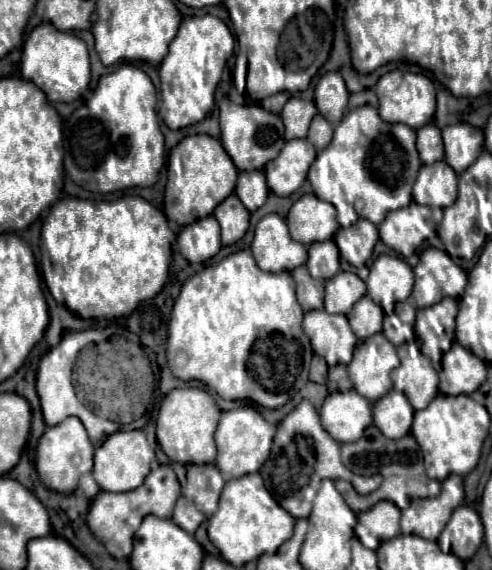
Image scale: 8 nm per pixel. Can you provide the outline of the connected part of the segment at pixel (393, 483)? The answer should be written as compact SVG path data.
M369 426L359 442L341 444L341 458L343 458L345 466L349 470L353 470L355 474L365 474L365 476L381 474L383 476L381 486L373 494L361 496L361 504L355 504L355 490L351 486L339 486L341 496L345 498L345 502L349 504L349 508L353 512L357 512L357 514L363 512L363 510L367 510L367 508L371 508L379 500L391 500L399 508L407 508L411 498L437 496L439 490L441 490L441 482L427 478L425 468L423 468L421 450L419 450L419 446L417 446L417 442L415 442L415 438L411 434L405 436L405 438L399 438L399 440L389 440L375 426Z

